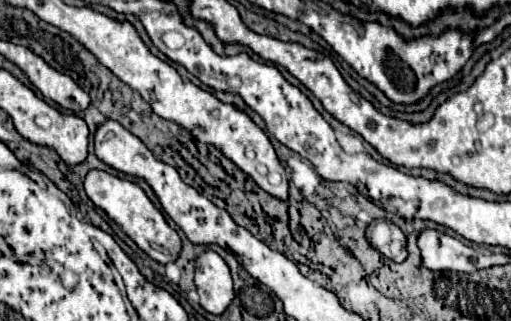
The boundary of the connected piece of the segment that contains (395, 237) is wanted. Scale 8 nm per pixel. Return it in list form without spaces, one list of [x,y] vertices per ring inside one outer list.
[[[374,219],[366,229],[366,239],[376,251],[394,263],[402,263],[408,257],[404,233],[386,219]]]

